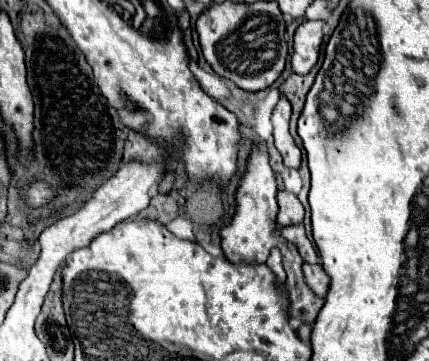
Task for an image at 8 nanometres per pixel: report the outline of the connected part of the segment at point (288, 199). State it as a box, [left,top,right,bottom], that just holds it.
[277,190,303,226]

